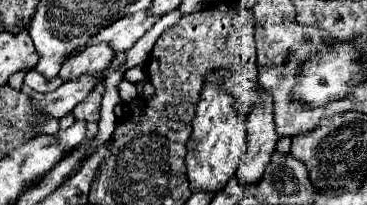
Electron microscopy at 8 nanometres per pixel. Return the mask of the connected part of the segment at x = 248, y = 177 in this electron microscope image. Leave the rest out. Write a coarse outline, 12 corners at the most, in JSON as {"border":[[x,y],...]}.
{"border":[[272,94],[246,122],[248,150],[236,172],[242,188],[258,184],[278,142]]}

